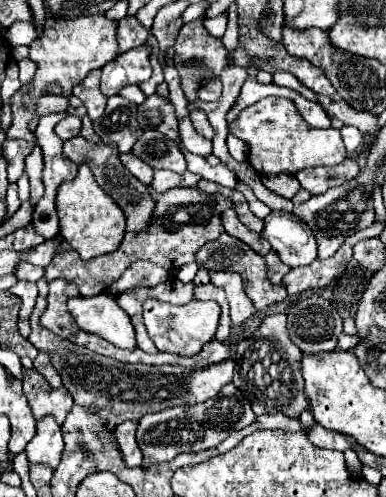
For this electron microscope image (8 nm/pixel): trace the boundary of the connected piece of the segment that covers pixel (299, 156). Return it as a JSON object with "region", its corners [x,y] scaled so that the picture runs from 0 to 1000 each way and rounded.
{"region":[[[692,195],[635,215],[619,235],[593,247],[593,264],[645,292],[650,312],[640,320],[671,352],[764,352],[780,340],[801,336],[878,332],[899,316],[889,280],[873,260],[816,260],[795,252],[795,243],[775,231],[764,207],[728,195]]]}

